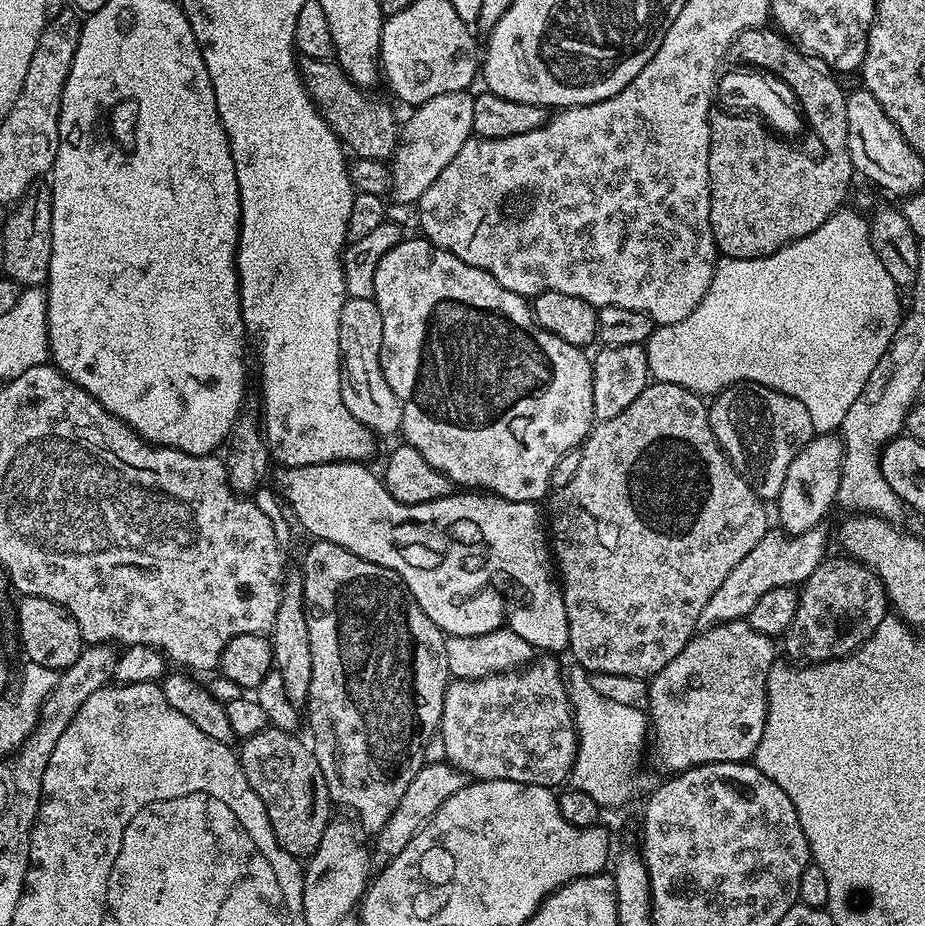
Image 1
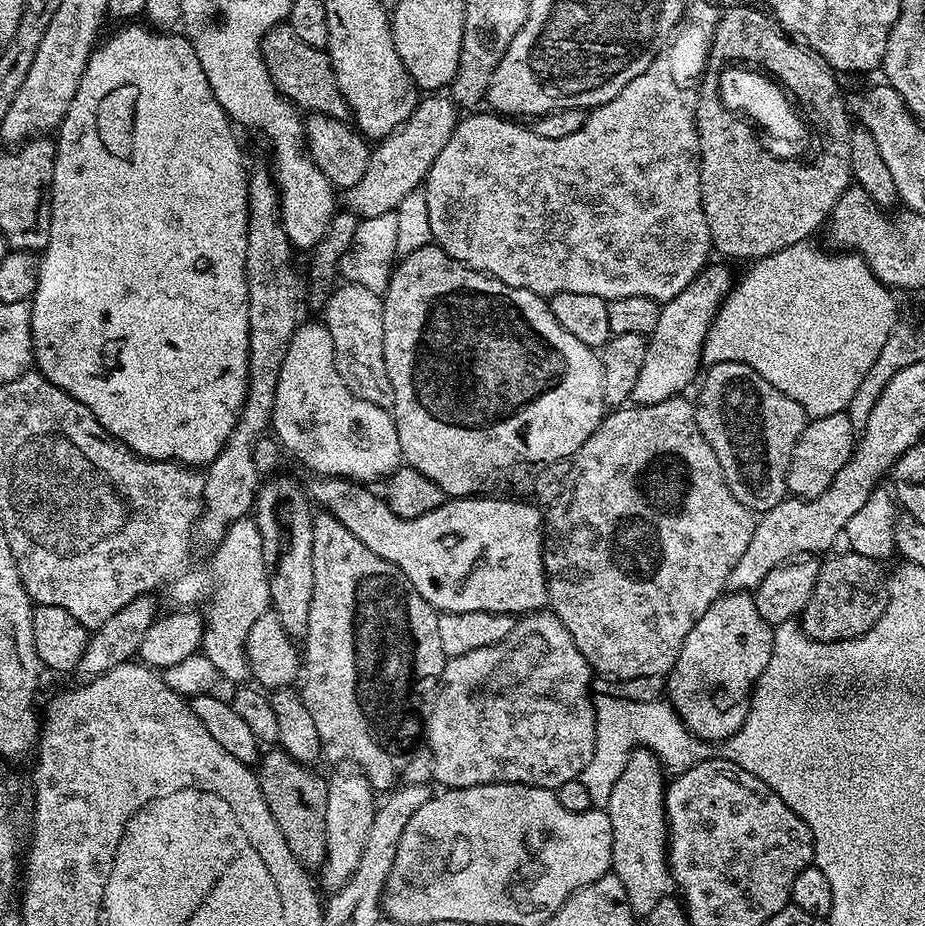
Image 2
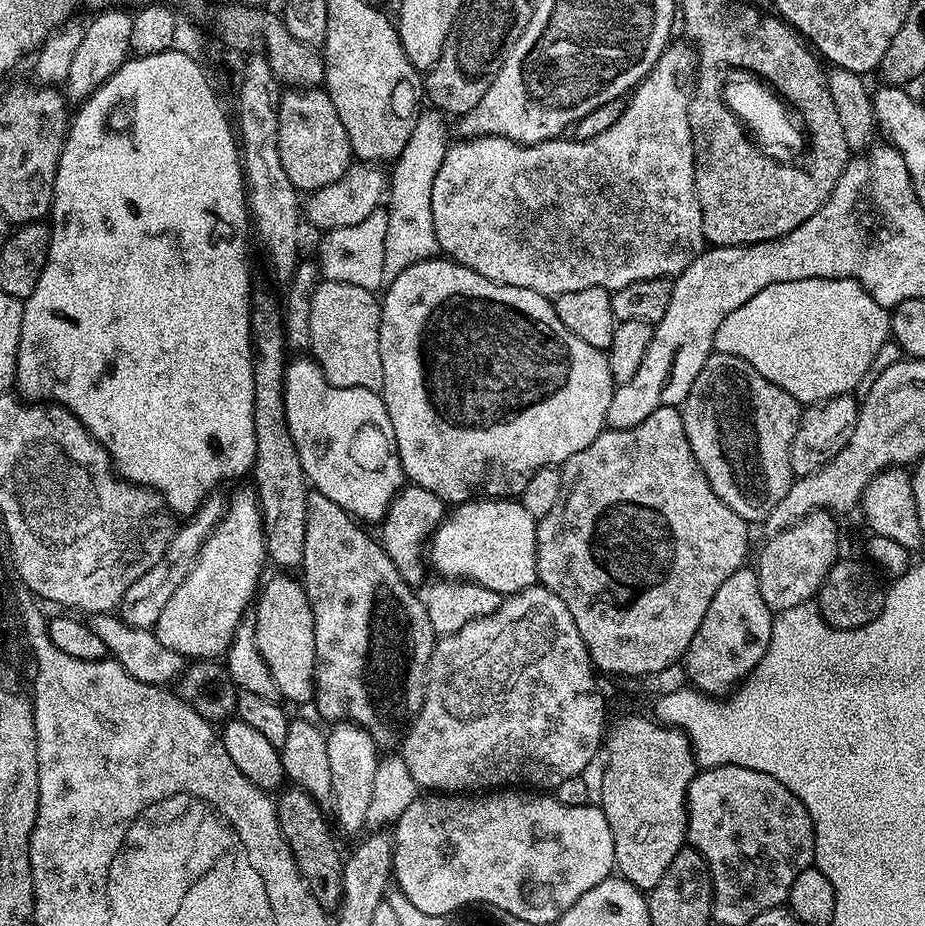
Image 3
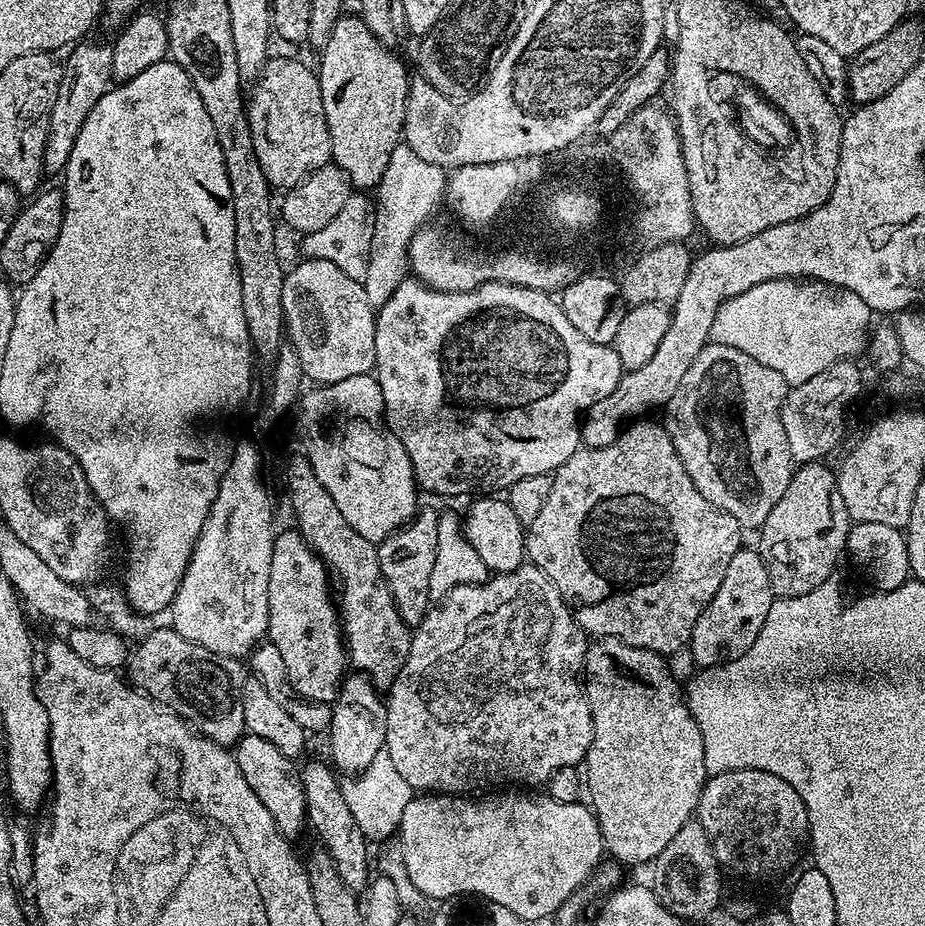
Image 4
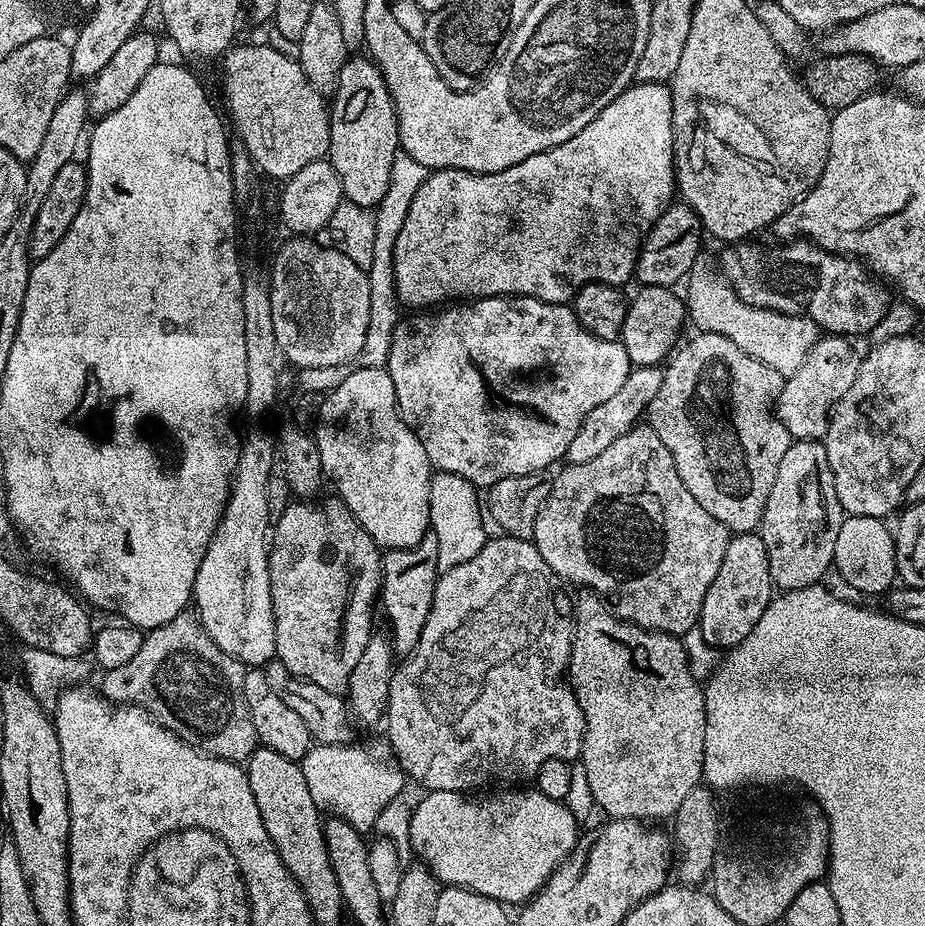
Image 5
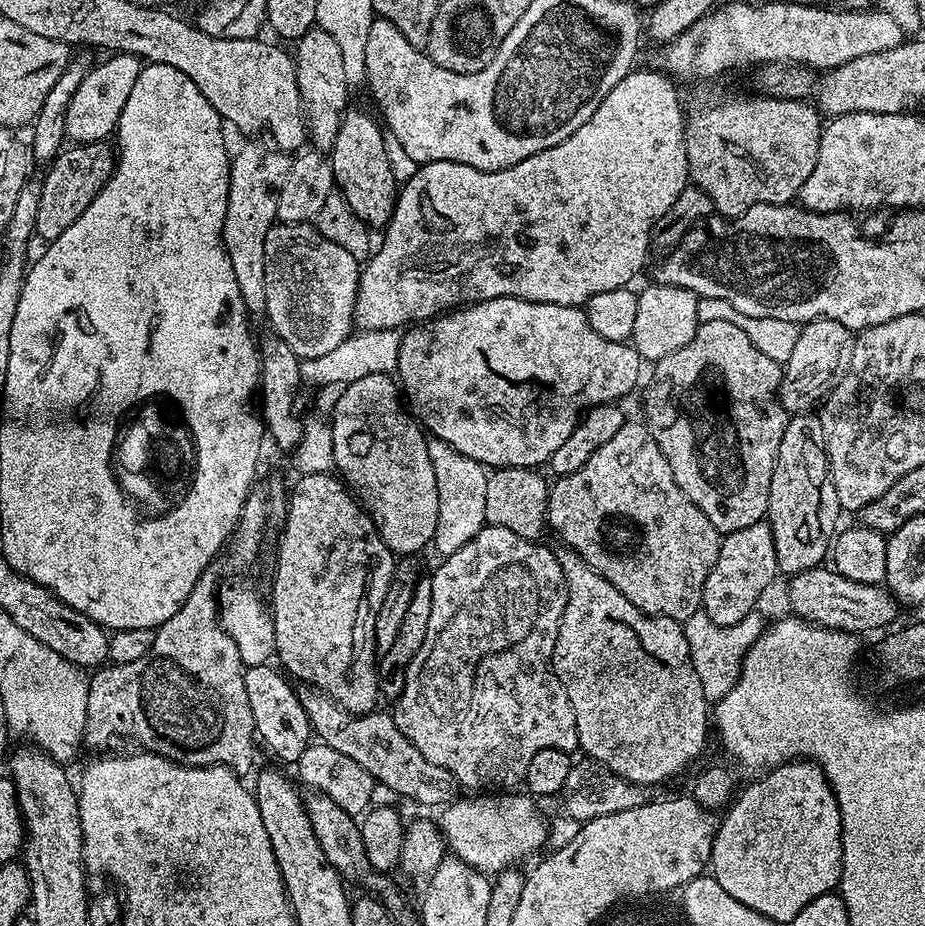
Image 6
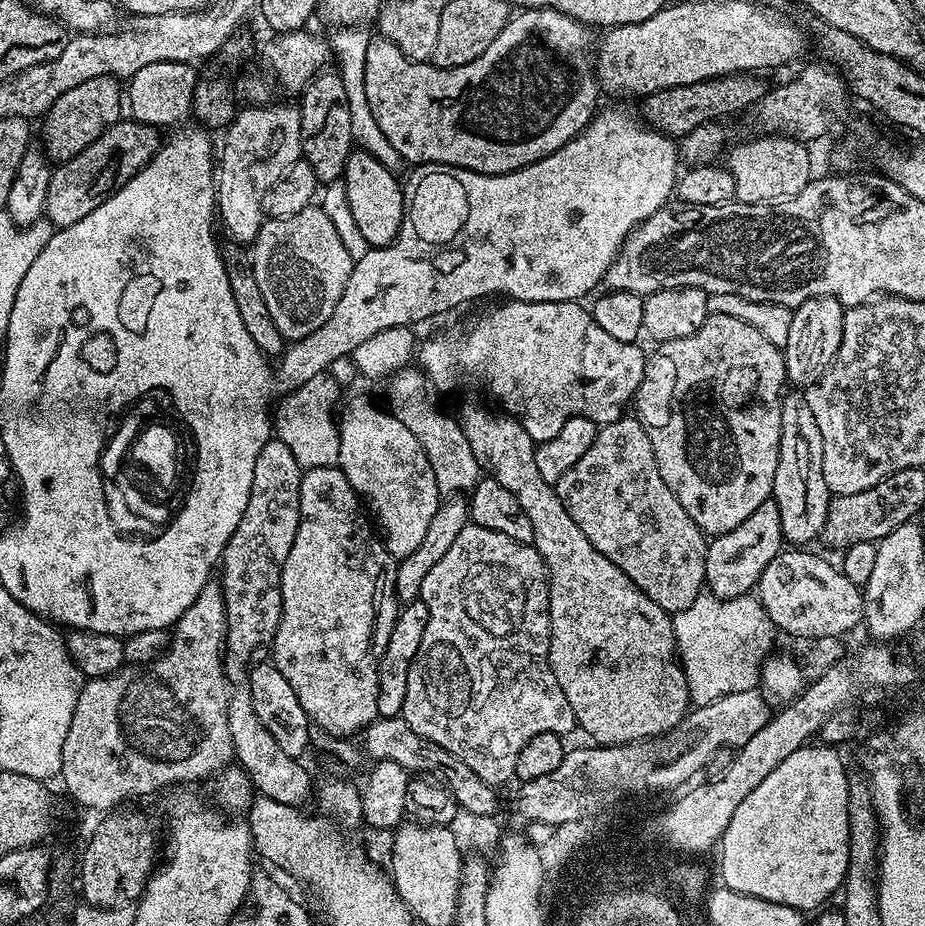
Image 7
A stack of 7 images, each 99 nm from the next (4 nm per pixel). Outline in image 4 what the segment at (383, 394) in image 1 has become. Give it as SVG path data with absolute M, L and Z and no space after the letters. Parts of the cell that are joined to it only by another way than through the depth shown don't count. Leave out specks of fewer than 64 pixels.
M307 258L301 261L301 264L289 267L284 273L282 314L287 343L298 350L298 358L302 358L305 377L309 381L316 380L312 382L320 386L367 377L376 367L374 330L377 309L370 306L370 298L366 298L363 283L350 278L350 274L334 266L334 262Z

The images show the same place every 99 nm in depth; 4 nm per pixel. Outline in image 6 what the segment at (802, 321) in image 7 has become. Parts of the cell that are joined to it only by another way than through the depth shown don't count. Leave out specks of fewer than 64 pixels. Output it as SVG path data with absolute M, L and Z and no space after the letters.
M810 320L803 325L790 358L782 365L778 399L784 411L789 414L811 413L848 373L855 341L856 336L846 326L842 326L842 322Z

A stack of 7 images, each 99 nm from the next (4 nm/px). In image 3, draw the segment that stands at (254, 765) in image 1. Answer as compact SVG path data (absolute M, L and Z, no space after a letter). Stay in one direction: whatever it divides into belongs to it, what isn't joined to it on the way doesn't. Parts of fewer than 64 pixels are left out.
M295 786L285 787L279 796L275 801L278 826L282 830L282 838L286 838L286 846L290 846L290 854L298 866L298 874L302 874L318 906L326 910L339 909L340 900L344 897L344 860L342 852L340 856L339 846L336 845L337 833L330 820L328 825L328 820L324 817L325 809L310 794Z

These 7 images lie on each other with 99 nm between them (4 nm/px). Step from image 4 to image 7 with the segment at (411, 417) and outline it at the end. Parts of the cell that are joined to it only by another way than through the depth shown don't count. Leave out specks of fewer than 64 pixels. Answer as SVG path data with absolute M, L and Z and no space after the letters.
M509 299L457 336L432 336L425 344L423 341L418 348L418 367L437 393L454 391L460 384L460 372L488 384L493 398L500 400L499 407L507 415L517 417L532 440L545 444L575 416L590 418L597 426L603 426L625 415L624 407L633 403L644 377L646 352L640 347L639 343L618 342L618 338L606 334L583 303Z

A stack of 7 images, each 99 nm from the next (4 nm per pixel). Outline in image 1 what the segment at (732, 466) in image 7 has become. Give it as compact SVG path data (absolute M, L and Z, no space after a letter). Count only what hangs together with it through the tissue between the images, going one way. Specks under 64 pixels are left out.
M732 384L729 388L723 388L711 397L708 417L714 438L734 470L738 470L738 474L751 486L754 494L758 494L765 502L775 501L779 497L782 482L786 482L786 470L790 470L790 462L794 462L796 455L812 441L814 435L810 414L806 411L806 406L798 402L798 398L790 398L761 384Z

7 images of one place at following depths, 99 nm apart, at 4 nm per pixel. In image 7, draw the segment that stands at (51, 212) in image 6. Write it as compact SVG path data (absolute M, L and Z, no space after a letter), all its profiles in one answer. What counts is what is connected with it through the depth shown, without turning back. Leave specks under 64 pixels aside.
M121 118L115 124L111 124L98 138L94 138L94 142L90 142L90 146L82 150L82 154L74 154L74 158L57 163L52 170L50 190L46 190L44 203L44 216L52 223L53 229L74 226L74 222L86 218L90 210L98 210L98 206L102 206L106 197L113 196L123 184L134 178L134 174L138 174L138 170L147 166L162 143L162 136L156 132L159 131L151 124L141 124L131 118Z

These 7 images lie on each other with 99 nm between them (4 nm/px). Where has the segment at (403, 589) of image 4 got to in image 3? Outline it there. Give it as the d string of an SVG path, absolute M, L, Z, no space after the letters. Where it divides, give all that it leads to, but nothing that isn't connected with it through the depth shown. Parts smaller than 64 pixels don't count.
M411 482L405 483L396 497L388 504L388 512L379 525L378 539L384 552L390 554L390 562L398 566L398 574L407 584L420 586L425 583L424 564L426 568L426 545L430 537L436 533L436 527L446 515L446 505L438 494L426 490Z

